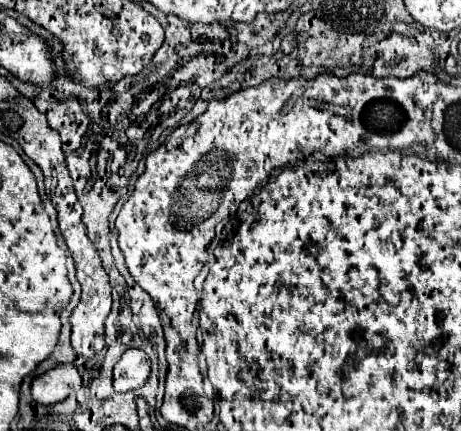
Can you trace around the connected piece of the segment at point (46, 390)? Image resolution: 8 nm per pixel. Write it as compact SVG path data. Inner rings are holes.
M58 365L32 381L32 397L38 405L54 405L82 387L82 377L74 365Z

